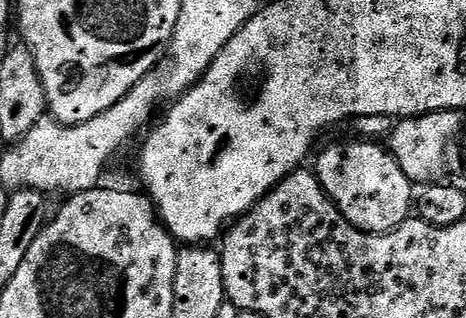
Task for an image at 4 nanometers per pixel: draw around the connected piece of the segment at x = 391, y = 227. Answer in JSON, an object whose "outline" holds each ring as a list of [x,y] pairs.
{"outline":[[[352,138],[349,144],[332,144],[315,157],[314,171],[328,197],[352,225],[363,232],[392,232],[409,219],[414,208],[414,185],[383,143]]]}

